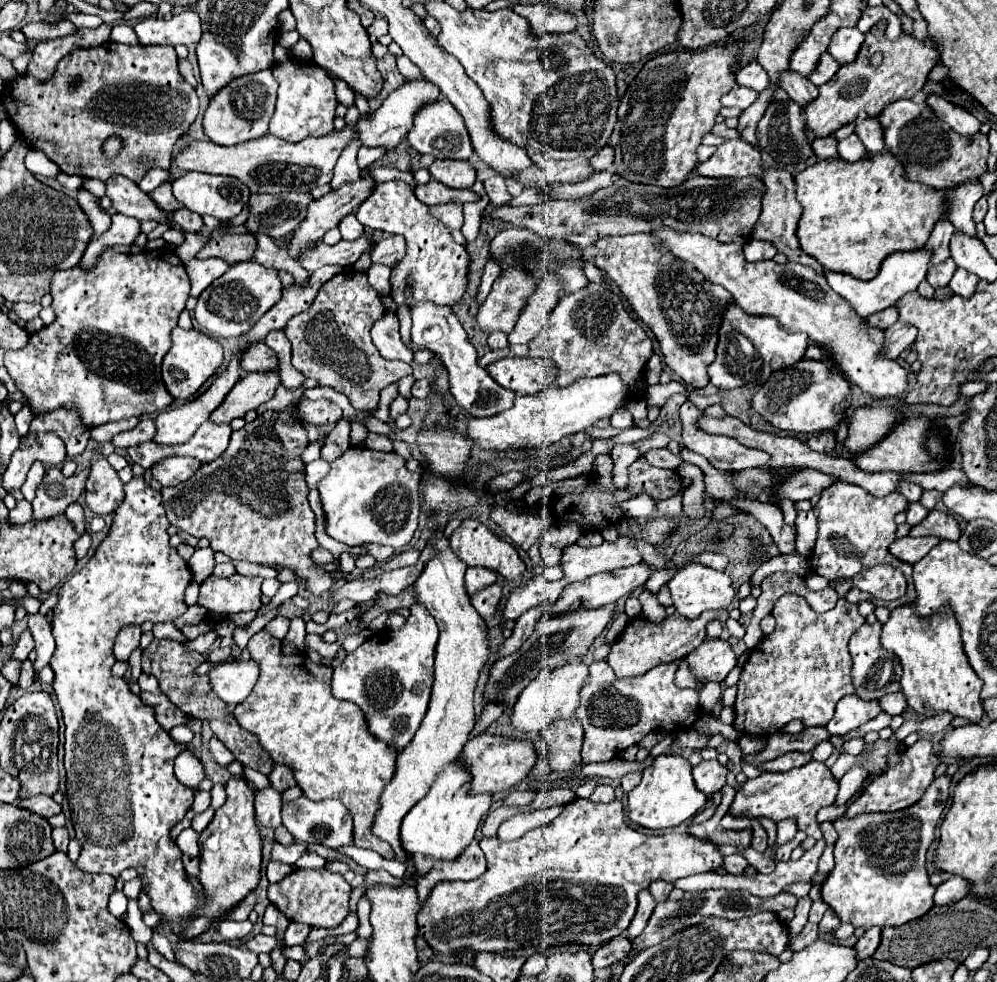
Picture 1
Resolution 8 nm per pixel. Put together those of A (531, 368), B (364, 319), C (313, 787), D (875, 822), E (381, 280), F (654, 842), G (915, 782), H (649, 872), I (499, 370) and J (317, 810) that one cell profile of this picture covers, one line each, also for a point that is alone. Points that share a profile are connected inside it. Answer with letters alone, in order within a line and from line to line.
A I
B
C
D
E
F H
G
J

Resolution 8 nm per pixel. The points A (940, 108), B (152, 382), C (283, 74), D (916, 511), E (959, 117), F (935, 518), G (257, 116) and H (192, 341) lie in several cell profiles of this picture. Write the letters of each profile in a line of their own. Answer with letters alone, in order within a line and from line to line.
A E
B
C
D
F
G
H

